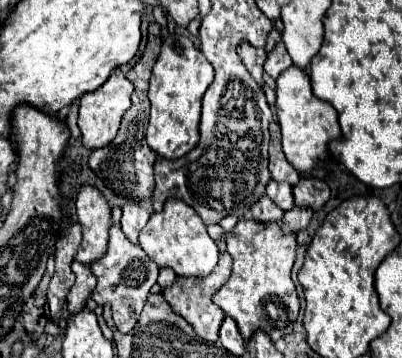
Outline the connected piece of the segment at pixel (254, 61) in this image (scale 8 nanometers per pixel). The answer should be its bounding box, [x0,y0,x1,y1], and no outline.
[239,43,267,83]

